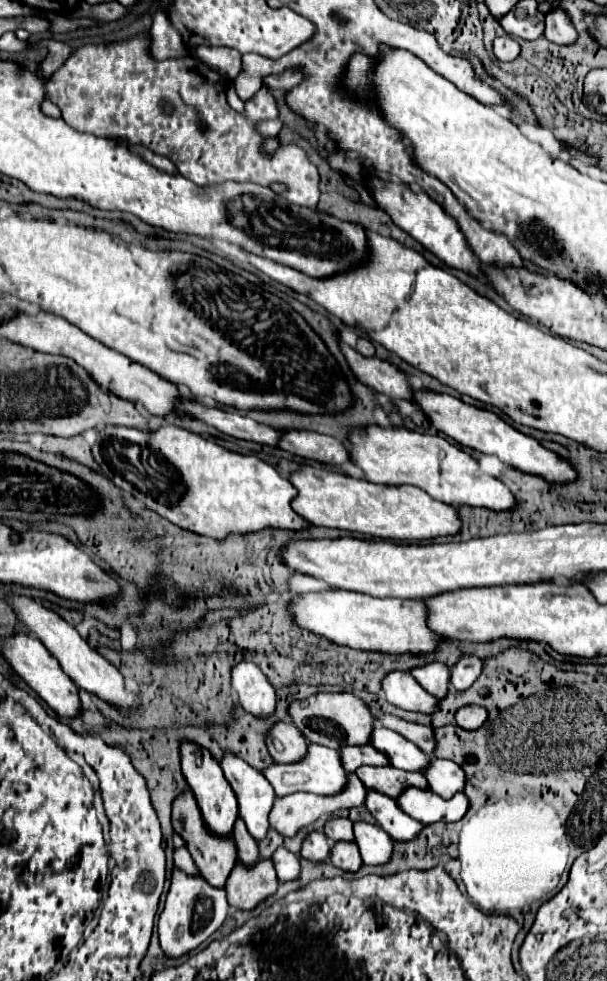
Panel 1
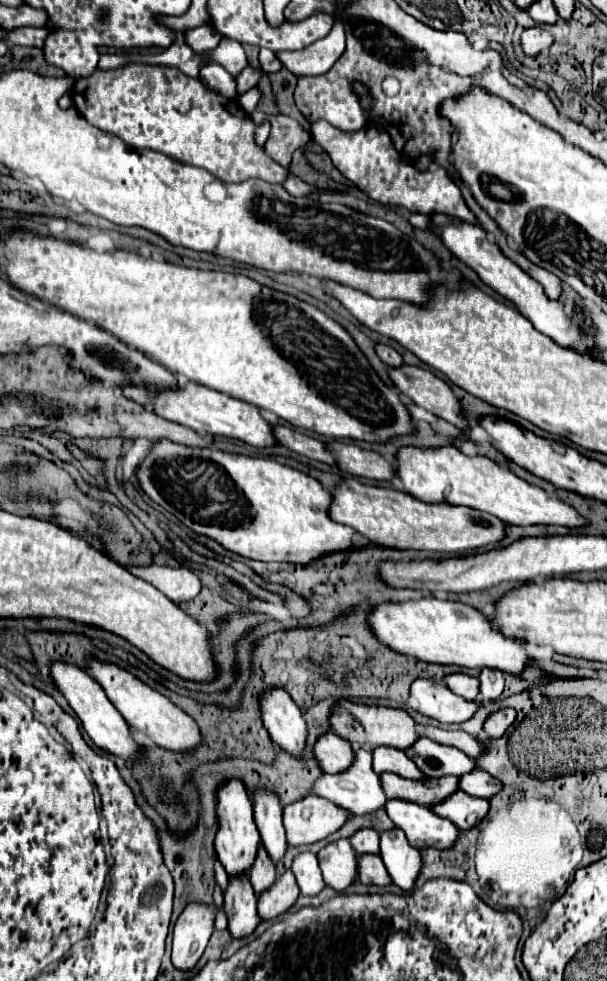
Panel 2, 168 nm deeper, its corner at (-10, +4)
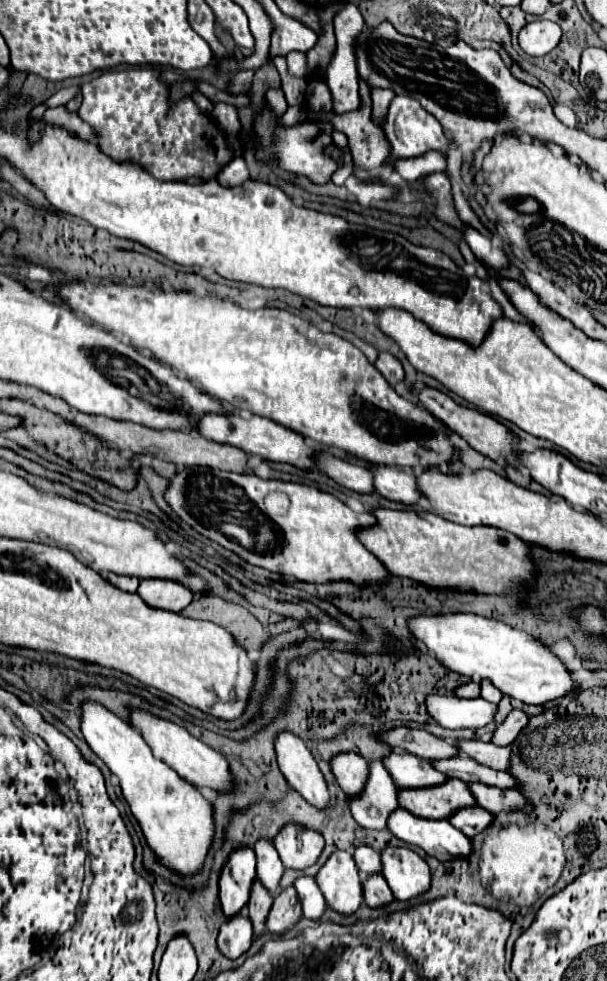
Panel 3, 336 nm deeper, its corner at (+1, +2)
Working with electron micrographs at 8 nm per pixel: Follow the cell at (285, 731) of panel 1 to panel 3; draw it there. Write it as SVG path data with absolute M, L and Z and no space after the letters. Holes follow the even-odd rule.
M339 753L331 761L333 775L347 797L359 797L369 777L369 765L357 753Z

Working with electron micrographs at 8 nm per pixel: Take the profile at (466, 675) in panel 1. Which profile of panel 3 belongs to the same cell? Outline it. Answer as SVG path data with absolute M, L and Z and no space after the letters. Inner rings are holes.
M481 681L481 697L491 703L499 703L503 699L503 693L491 681Z

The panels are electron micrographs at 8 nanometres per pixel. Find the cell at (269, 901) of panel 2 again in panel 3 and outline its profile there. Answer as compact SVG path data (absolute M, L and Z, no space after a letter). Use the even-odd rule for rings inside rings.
M293 887L283 889L273 901L273 907L267 919L267 929L275 935L283 935L289 929L293 929L301 921L301 917L303 917L303 911L301 911L301 901L297 897L297 891Z

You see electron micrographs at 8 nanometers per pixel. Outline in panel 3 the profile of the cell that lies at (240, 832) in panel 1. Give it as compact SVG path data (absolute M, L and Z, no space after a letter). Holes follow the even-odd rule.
M255 881L253 889L251 889L251 899L249 899L249 905L247 905L247 913L249 913L249 919L253 923L255 937L261 937L261 935L267 933L265 917L269 915L271 905L273 905L271 893L259 881Z

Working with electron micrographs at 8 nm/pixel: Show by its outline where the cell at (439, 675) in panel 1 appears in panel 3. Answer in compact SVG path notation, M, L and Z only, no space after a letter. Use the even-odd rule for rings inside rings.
M469 681L469 683L461 685L461 687L457 687L457 691L455 691L457 697L465 697L465 699L479 697L479 693L481 693L481 687L479 687L477 683L473 683L473 681Z

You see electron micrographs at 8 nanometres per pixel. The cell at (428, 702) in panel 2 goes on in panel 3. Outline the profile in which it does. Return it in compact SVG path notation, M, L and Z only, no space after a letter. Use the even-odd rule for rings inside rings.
M431 695L427 697L427 709L433 721L445 729L481 729L497 715L497 705L481 697L459 699L455 695Z

